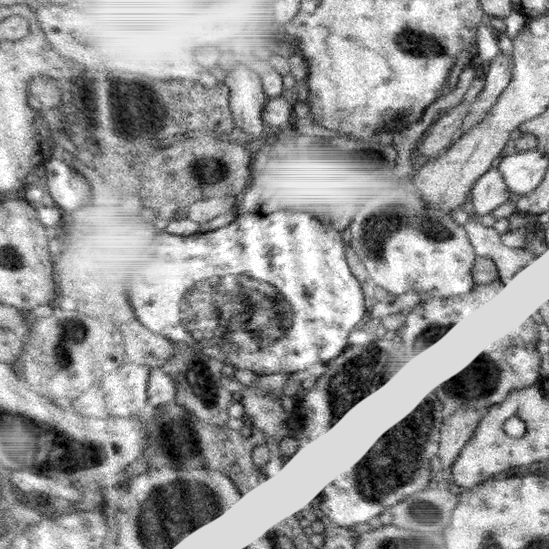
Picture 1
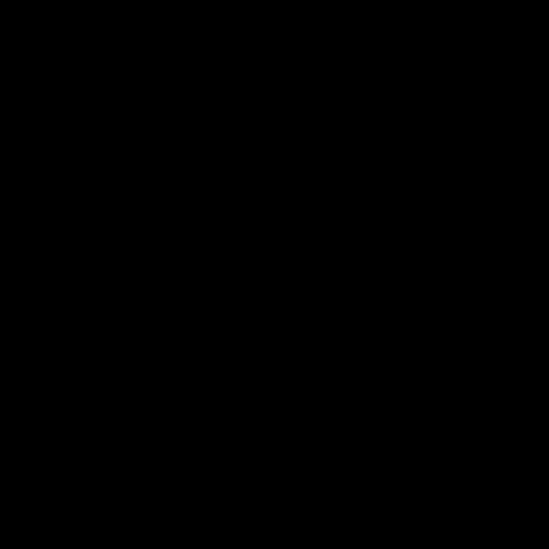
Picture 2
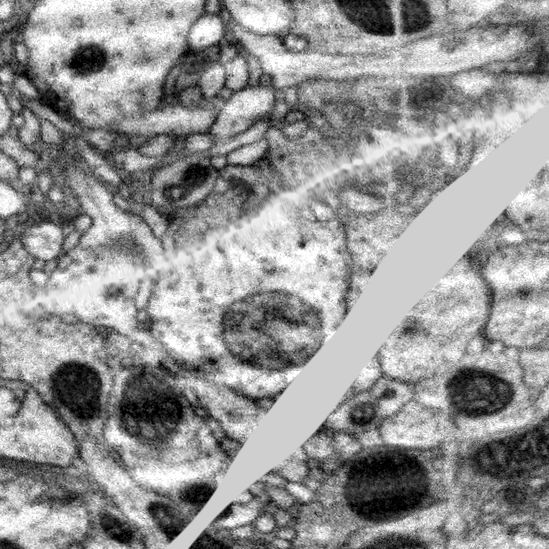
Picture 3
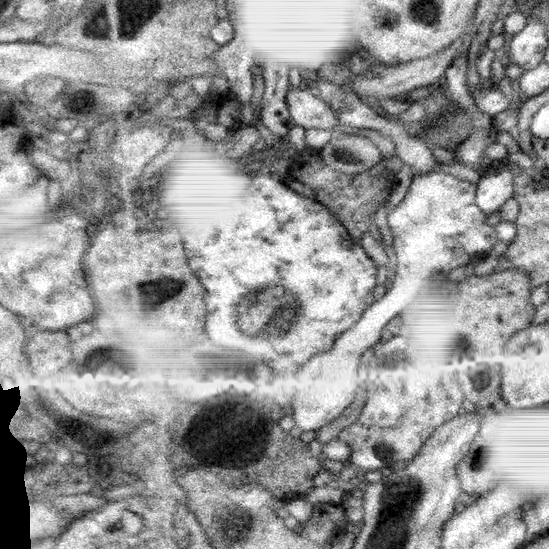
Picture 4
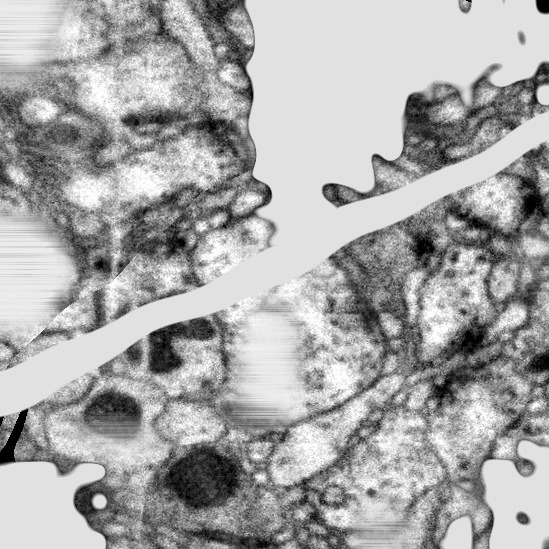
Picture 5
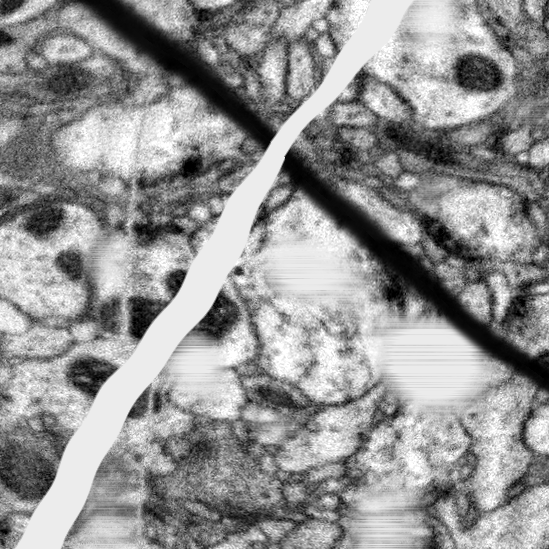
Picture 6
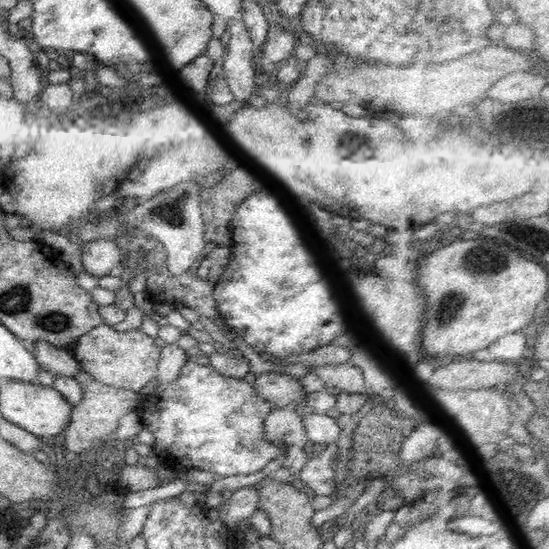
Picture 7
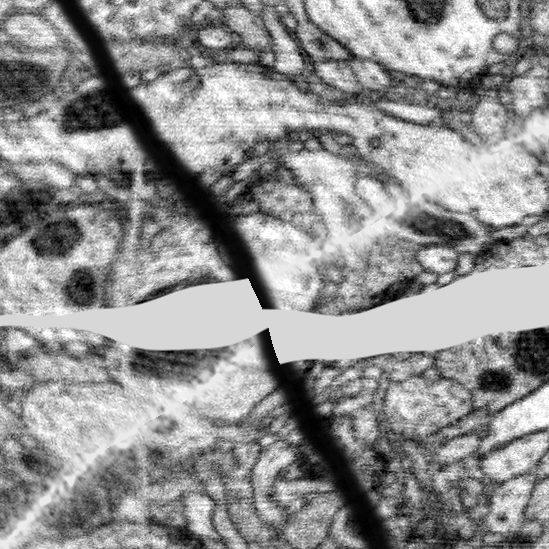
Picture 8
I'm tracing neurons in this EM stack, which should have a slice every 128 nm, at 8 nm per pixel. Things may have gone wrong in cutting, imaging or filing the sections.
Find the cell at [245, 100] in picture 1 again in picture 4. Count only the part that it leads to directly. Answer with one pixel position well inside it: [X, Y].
[311, 111]

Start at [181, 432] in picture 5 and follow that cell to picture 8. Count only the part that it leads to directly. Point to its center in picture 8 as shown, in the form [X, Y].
[233, 400]

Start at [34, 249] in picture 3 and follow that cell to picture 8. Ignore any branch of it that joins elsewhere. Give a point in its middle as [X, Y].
[440, 259]

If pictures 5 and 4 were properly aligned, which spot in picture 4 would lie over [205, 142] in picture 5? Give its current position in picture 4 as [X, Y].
[210, 102]

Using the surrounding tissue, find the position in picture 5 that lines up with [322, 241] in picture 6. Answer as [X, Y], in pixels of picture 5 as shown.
[306, 284]

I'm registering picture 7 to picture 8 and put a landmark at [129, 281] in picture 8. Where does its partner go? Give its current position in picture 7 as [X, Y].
[390, 326]

